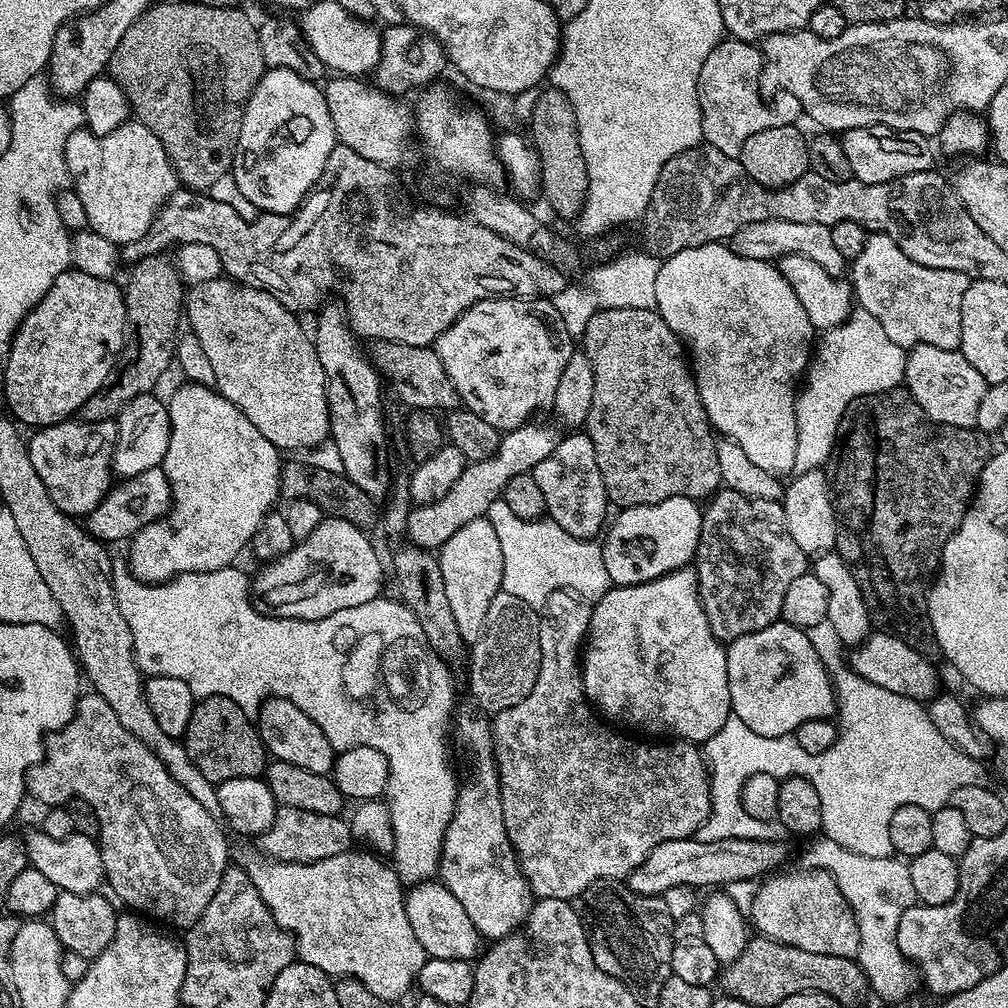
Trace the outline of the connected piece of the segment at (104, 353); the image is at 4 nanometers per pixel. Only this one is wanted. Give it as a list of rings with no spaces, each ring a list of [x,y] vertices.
[[[69,270],[58,274],[54,286],[28,311],[12,337],[8,360],[2,366],[7,411],[21,425],[33,424],[31,427],[39,430],[75,417],[83,404],[108,381],[116,359],[124,350],[128,328],[124,294],[116,283],[115,279],[103,280],[94,278],[94,274]]]

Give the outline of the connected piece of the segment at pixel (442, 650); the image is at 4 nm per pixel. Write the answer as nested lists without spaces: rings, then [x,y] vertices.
[[[407,546],[400,548],[392,556],[390,572],[402,586],[402,603],[418,618],[422,634],[426,634],[428,644],[445,661],[452,659],[466,648],[454,623],[454,614],[450,611],[450,602],[446,599],[446,582],[442,582],[442,566],[439,559],[429,549]]]

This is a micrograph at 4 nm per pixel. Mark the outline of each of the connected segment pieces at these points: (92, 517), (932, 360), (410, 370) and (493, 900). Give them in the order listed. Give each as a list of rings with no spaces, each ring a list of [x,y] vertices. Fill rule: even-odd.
[[[163,467],[151,468],[137,476],[129,476],[123,482],[109,488],[102,502],[98,502],[98,506],[94,506],[94,510],[87,516],[86,527],[88,533],[101,542],[128,542],[138,534],[138,530],[150,526],[156,520],[165,519],[171,507],[172,488],[168,485]]]
[[[920,344],[907,353],[903,387],[922,406],[928,419],[946,428],[975,428],[978,406],[989,390],[989,384],[966,362],[958,350],[938,350],[938,346]]]
[[[375,341],[370,348],[370,359],[376,371],[385,381],[388,380],[396,387],[396,396],[412,410],[436,412],[455,410],[461,407],[460,395],[450,382],[450,374],[446,374],[446,366],[442,366],[442,358],[438,358],[435,347],[419,348],[406,346],[398,342]],[[372,348],[372,352],[371,352]]]
[[[479,711],[458,712],[454,716],[456,740],[472,759],[472,773],[456,793],[454,814],[450,826],[446,826],[440,851],[438,880],[448,887],[458,902],[462,902],[462,910],[466,910],[481,937],[495,942],[523,924],[534,897],[506,834],[500,776],[496,772],[496,758],[492,751],[491,723]]]

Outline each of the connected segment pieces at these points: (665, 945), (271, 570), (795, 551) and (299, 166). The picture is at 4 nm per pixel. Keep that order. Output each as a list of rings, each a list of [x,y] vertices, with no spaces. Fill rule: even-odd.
[[[611,879],[586,886],[578,898],[578,911],[588,934],[594,962],[610,978],[618,978],[638,1002],[655,1005],[662,986],[672,975],[673,913],[668,913],[664,896],[643,896],[628,888],[627,883]]]
[[[325,518],[305,540],[293,543],[292,549],[285,556],[265,563],[261,567],[264,569],[257,576],[251,577],[251,595],[271,615],[295,620],[326,618],[330,614],[338,614],[338,610],[350,610],[350,606],[362,606],[362,602],[377,599],[385,583],[386,568],[380,565],[380,556],[375,546],[368,541],[368,535],[365,529],[345,520]]]
[[[721,487],[707,504],[702,512],[700,545],[696,548],[694,567],[700,583],[700,601],[706,610],[706,622],[710,622],[710,630],[721,642],[729,642],[754,634],[781,619],[786,589],[794,578],[802,578],[802,574],[809,571],[810,556],[800,549],[798,542],[794,542],[786,527],[786,514],[780,500],[763,500],[733,488]]]
[[[268,68],[244,107],[240,147],[230,174],[253,209],[286,216],[321,183],[337,143],[325,89],[289,68]]]

